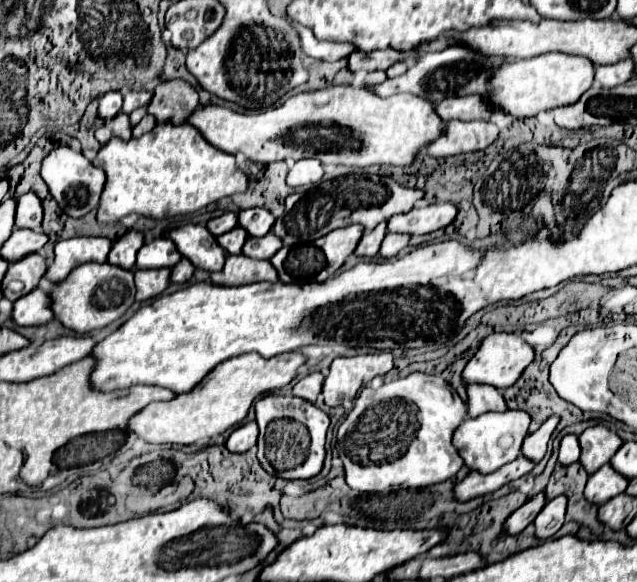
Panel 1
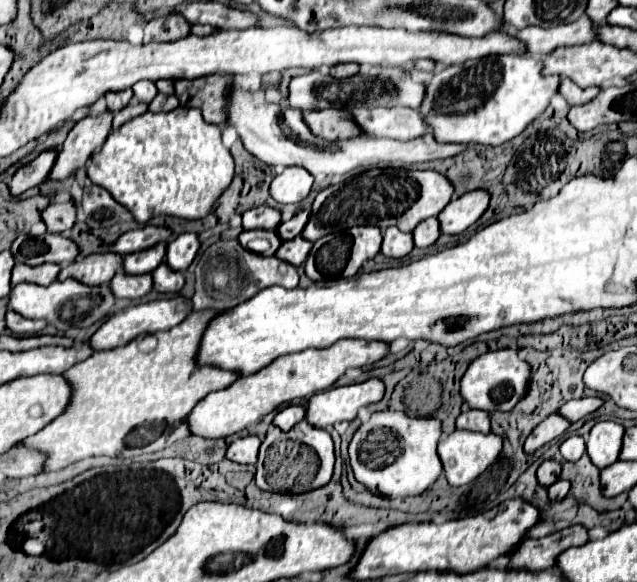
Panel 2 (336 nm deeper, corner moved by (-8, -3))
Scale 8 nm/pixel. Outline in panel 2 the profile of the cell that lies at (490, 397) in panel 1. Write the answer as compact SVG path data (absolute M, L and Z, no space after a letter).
M463 408L463 412L457 416L455 426L461 430L471 430L471 432L481 432L487 434L491 430L489 426L489 416L483 410L473 410L473 408Z

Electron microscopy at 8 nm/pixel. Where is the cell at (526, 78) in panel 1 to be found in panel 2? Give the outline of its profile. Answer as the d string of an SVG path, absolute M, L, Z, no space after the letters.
M487 56L481 60L463 62L459 66L447 66L437 72L431 80L427 80L427 94L421 102L419 112L423 120L433 132L433 138L443 144L483 144L483 146L499 146L509 142L517 134L521 134L537 116L543 114L547 102L559 88L559 76L541 76L543 64L533 56Z

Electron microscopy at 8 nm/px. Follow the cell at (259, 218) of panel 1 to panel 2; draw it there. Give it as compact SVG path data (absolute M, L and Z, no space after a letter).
M301 210L301 212L299 212L299 214L295 214L291 220L281 222L281 224L279 224L279 228L277 228L279 236L281 236L283 240L291 240L291 238L299 236L299 234L303 232L303 228L305 228L305 224L307 224L307 220L309 220L309 214L311 214L311 210Z

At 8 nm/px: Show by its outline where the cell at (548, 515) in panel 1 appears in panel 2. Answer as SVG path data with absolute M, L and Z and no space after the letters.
M557 480L547 490L549 490L549 498L551 500L563 500L567 496L567 492L569 492L569 482L567 480Z

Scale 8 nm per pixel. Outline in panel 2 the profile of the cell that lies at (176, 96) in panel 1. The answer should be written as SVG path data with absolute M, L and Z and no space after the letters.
M211 74L197 80L175 80L175 96L183 106L195 106L203 112L205 122L221 124L227 118L227 96L233 86L233 74Z

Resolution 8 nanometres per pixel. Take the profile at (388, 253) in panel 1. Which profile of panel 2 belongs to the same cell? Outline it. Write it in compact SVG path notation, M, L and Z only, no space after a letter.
M427 218L423 220L415 230L413 230L413 238L415 238L415 246L417 248L427 248L431 246L437 238L439 238L441 230L439 230L439 220L437 218Z

